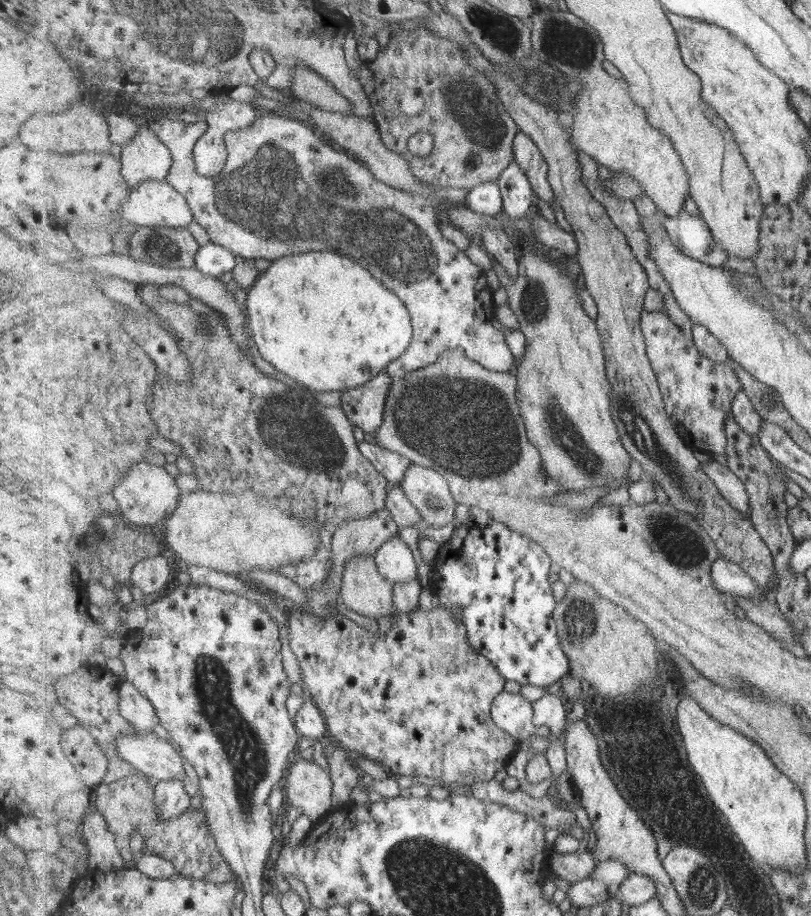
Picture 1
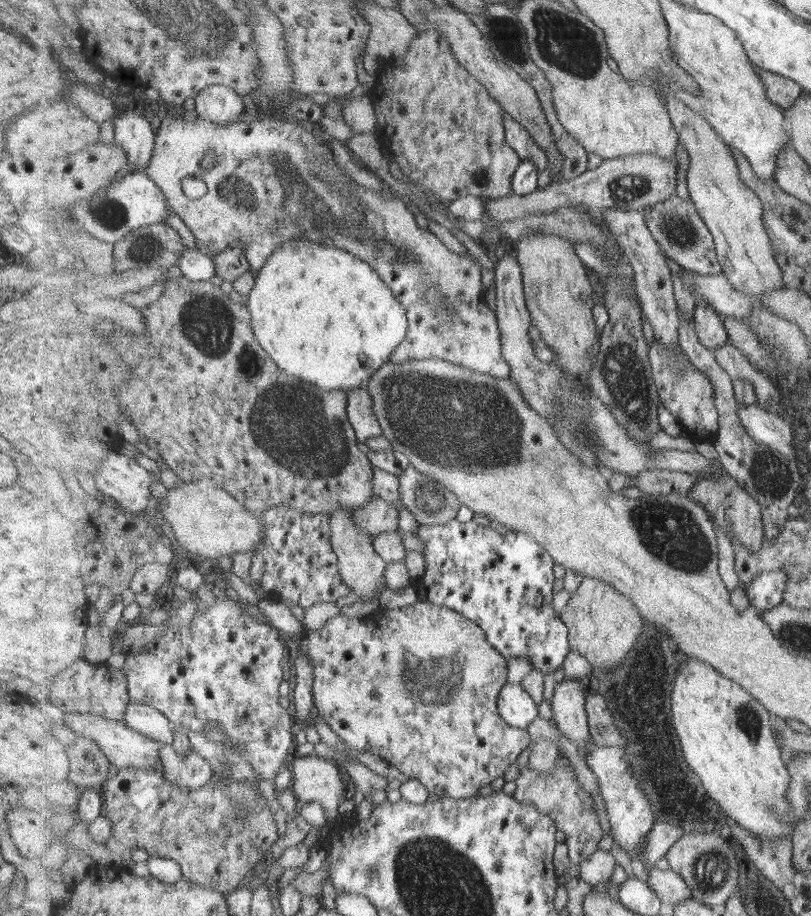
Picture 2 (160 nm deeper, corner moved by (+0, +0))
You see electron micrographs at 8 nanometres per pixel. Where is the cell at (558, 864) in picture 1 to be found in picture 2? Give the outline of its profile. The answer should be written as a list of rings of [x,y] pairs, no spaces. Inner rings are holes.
[[[598,849],[588,860],[579,865],[579,879],[592,888],[607,883],[615,874],[617,860],[609,851]]]

